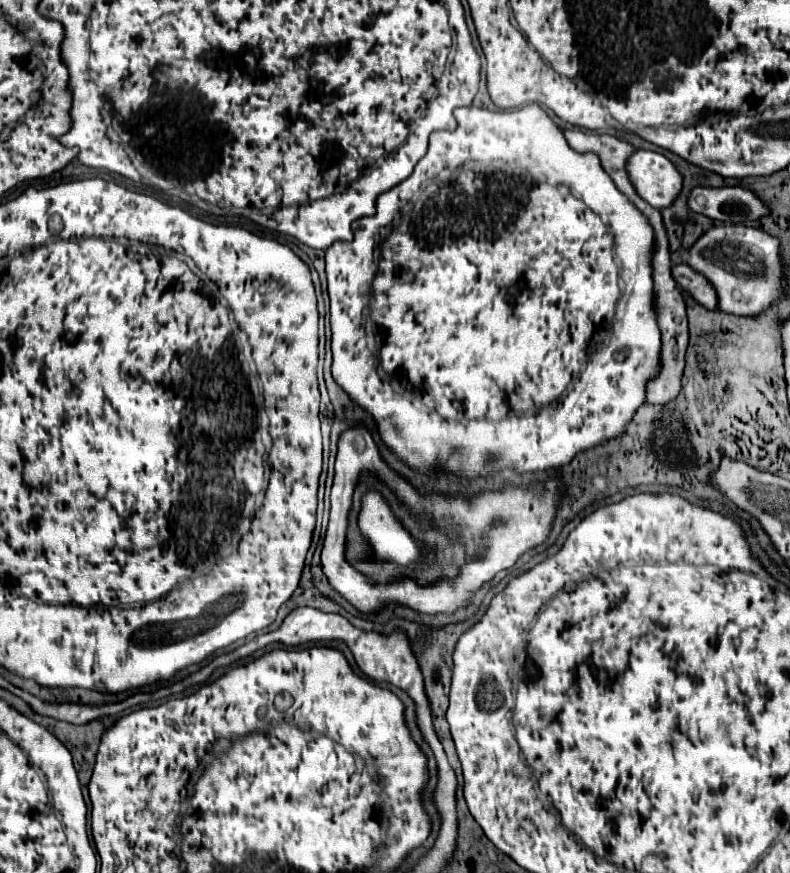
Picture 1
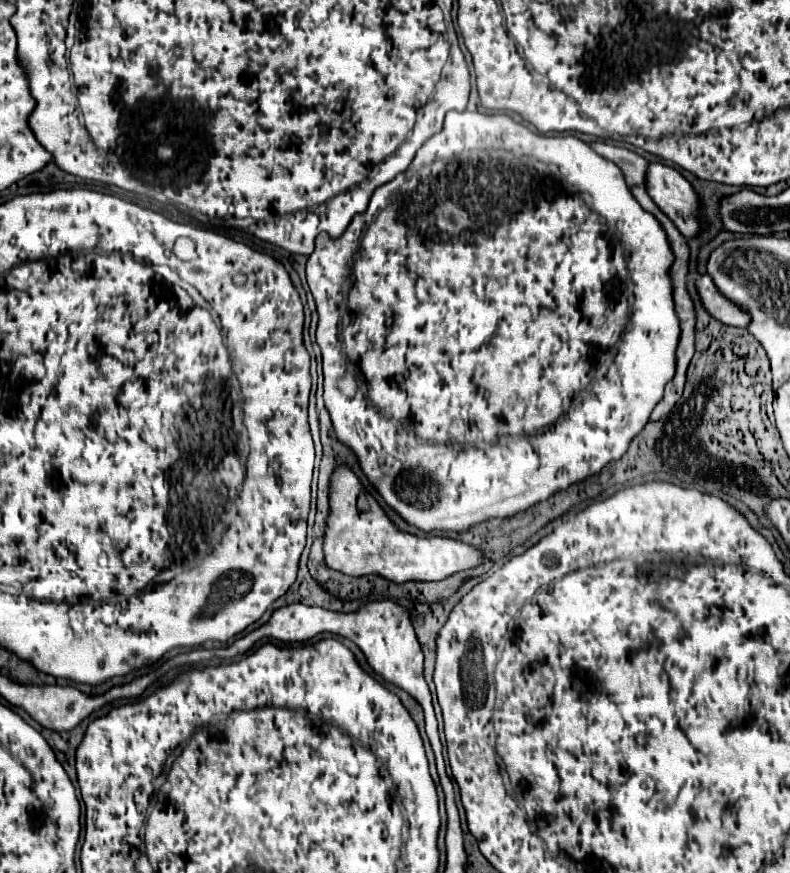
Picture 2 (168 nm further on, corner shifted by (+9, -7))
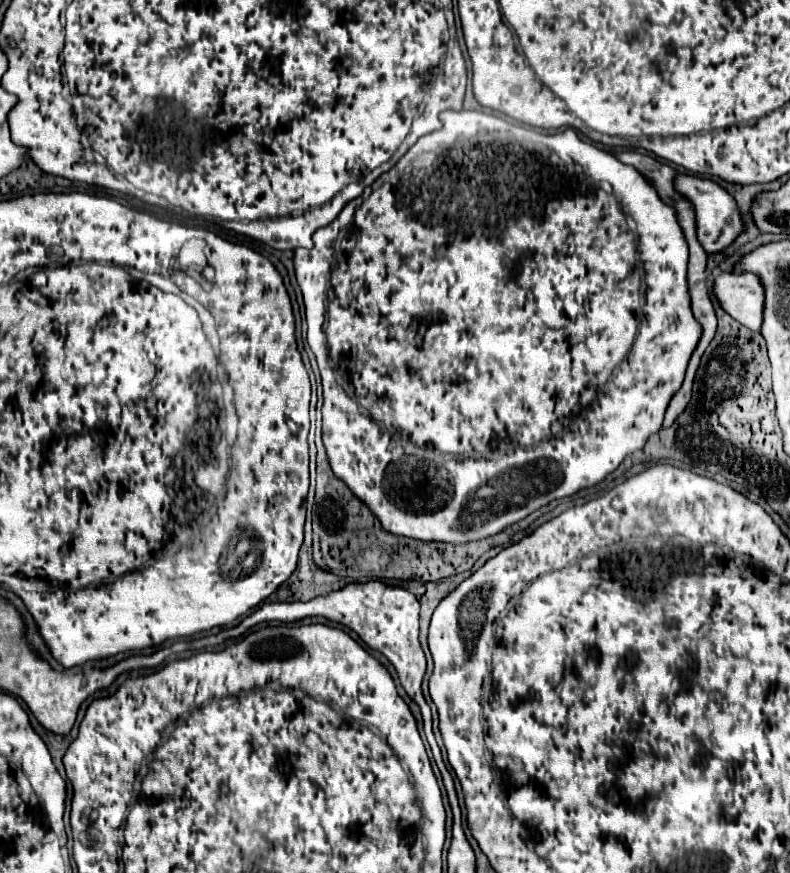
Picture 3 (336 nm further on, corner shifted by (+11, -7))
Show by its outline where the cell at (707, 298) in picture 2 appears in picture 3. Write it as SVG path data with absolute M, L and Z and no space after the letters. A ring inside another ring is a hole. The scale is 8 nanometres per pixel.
M720 272L714 280L714 296L722 310L742 326L758 332L762 324L764 290L758 276Z

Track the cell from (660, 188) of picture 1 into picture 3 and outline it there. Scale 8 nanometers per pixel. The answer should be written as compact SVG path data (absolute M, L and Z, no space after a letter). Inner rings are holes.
M676 174L674 188L676 188L676 192L680 192L680 196L684 196L694 206L696 236L706 252L720 252L744 230L732 196L726 190L722 190L716 182L698 178L698 176L688 176L688 174Z

